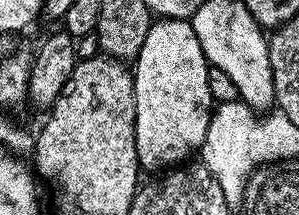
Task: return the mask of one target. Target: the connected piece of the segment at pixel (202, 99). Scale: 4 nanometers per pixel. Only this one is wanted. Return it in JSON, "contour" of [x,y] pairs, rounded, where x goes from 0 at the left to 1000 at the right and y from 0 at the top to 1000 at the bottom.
{"contour":[[[528,84],[505,107],[495,177],[482,177],[482,214],[468,214],[462,274],[441,298],[455,419],[455,716],[465,767],[502,809],[579,786],[672,693],[709,535],[702,312],[635,93]]]}

